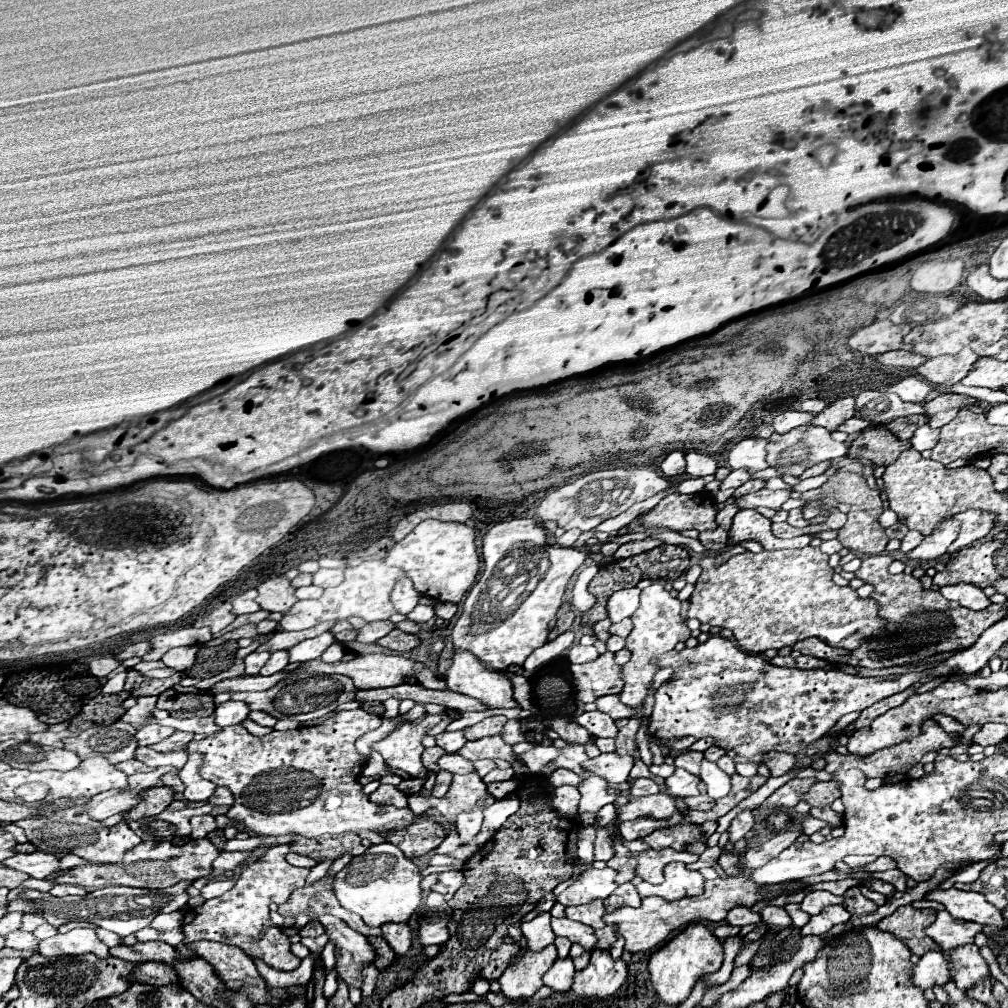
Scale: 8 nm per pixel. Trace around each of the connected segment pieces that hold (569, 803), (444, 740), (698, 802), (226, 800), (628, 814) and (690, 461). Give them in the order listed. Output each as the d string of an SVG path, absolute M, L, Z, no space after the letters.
M563 785L554 790L552 807L565 818L572 819L576 816L580 793L574 786Z
M443 732L443 734L437 734L435 740L437 740L437 746L441 746L447 754L459 752L467 742L463 732Z
M701 782L701 786L699 786L699 790L701 790L701 794L699 794L699 796L689 796L689 798L685 798L685 804L687 804L691 810L711 810L711 808L715 806L715 802L707 796L703 782Z
M221 786L221 788L217 788L217 790L215 790L215 794L209 798L209 802L217 804L217 806L231 806L231 804L235 802L235 798L233 798L233 794L231 794L231 790L229 790L229 788Z
M653 794L635 798L631 796L627 806L621 806L617 810L619 820L637 820L637 818L655 818L655 820L667 820L673 814L681 812L675 804L675 798L667 794Z
M687 452L685 460L687 460L687 474L693 476L693 478L715 474L715 470L717 470L717 462L709 454Z

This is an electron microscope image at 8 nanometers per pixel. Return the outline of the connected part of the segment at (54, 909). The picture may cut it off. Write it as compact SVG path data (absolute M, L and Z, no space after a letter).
M179 880L177 884L161 890L149 890L149 888L127 888L127 886L109 886L89 892L79 902L61 902L59 898L47 896L39 890L25 890L25 898L15 898L7 904L7 912L23 912L23 914L45 914L45 920L59 928L67 922L81 922L81 924L93 924L105 930L115 932L117 936L125 938L135 934L137 930L151 924L151 920L161 912L177 912L187 904L187 888L191 886L191 880Z

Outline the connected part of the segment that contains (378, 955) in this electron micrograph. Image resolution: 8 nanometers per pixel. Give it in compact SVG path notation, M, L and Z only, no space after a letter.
M369 938L371 946L375 946L375 966L379 970L385 970L387 966L391 966L397 960L397 954L387 946L385 938Z

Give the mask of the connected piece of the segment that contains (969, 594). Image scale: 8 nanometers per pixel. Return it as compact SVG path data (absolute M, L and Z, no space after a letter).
M953 584L953 586L943 586L939 588L939 592L947 598L947 600L955 600L961 606L969 608L969 610L985 610L991 602L989 598L983 594L981 588L971 586L971 584Z

